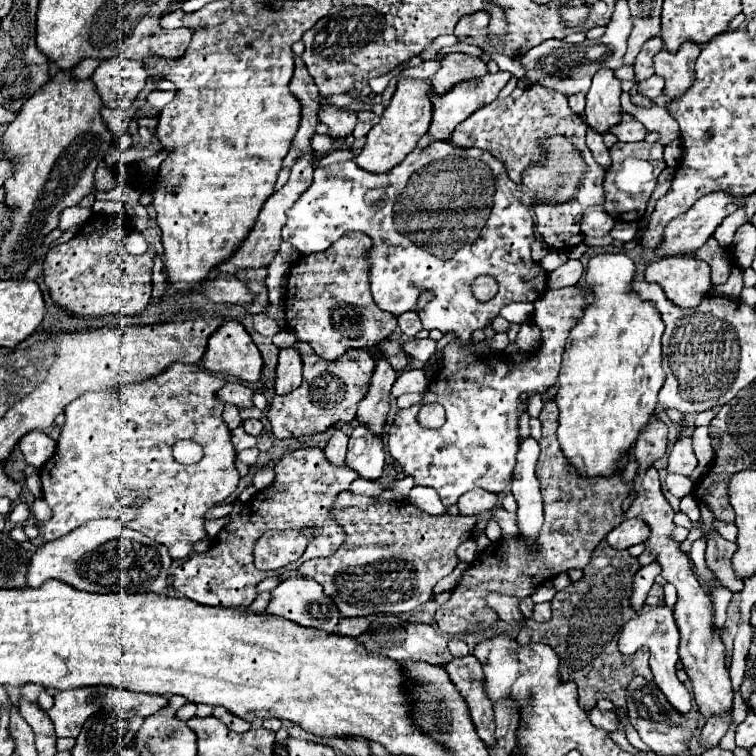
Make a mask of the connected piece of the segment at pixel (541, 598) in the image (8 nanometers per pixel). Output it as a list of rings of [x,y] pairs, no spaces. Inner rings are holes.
[[[539,586],[537,588],[537,594],[533,594],[531,598],[533,598],[533,602],[535,604],[541,604],[541,602],[551,602],[553,600],[553,596],[555,596],[555,588],[545,588],[545,586]]]

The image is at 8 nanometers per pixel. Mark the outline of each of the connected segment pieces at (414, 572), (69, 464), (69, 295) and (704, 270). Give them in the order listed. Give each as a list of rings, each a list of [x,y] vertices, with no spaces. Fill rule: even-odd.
[[[351,492],[339,494],[333,516],[339,524],[345,528],[345,542],[339,546],[339,550],[329,558],[315,558],[301,564],[299,572],[313,578],[325,588],[325,594],[329,594],[343,616],[369,616],[369,614],[407,614],[417,610],[421,604],[425,604],[431,598],[433,586],[453,572],[453,568],[459,564],[459,558],[455,554],[457,546],[465,542],[473,528],[477,518],[475,516],[451,516],[451,514],[439,514],[431,516],[427,512],[421,512],[413,504],[403,502],[391,502],[385,498],[367,498],[367,496],[355,496]]]
[[[173,364],[165,374],[151,378],[149,382],[123,386],[115,394],[83,394],[65,408],[67,422],[61,428],[55,456],[41,468],[43,500],[53,510],[53,518],[41,522],[41,538],[45,542],[61,538],[71,530],[97,518],[117,518],[131,530],[139,530],[155,542],[167,546],[173,560],[183,560],[193,552],[197,540],[205,538],[203,514],[225,502],[239,486],[239,472],[235,468],[235,448],[231,444],[231,432],[223,422],[223,402],[217,398],[217,390],[225,386],[215,374],[195,364]],[[193,438],[203,446],[205,456],[193,466],[177,464],[171,456],[171,448],[177,440]]]
[[[93,214],[83,228],[67,242],[55,244],[43,264],[43,280],[49,288],[49,294],[53,302],[65,310],[71,316],[137,316],[145,310],[151,298],[151,268],[155,258],[155,248],[149,246],[149,250],[141,256],[133,256],[127,252],[123,244],[123,224],[127,224],[127,216],[123,214]]]
[[[693,256],[649,262],[645,282],[659,284],[665,296],[679,308],[699,306],[711,288],[709,266]]]

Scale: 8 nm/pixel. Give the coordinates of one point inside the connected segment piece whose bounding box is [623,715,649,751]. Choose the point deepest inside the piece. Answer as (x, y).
(632, 735)

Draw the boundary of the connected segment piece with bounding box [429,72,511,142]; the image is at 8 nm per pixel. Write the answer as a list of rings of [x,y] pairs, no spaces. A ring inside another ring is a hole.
[[[497,72],[497,74],[485,74],[481,78],[471,78],[471,80],[465,80],[465,82],[459,82],[457,86],[453,86],[449,92],[445,92],[443,96],[437,96],[433,94],[431,102],[433,102],[433,120],[431,120],[431,126],[429,126],[429,136],[433,140],[441,140],[441,142],[447,142],[453,134],[453,130],[463,122],[467,120],[473,112],[477,112],[479,108],[487,106],[489,102],[493,102],[501,88],[509,82],[511,74],[509,72]]]

